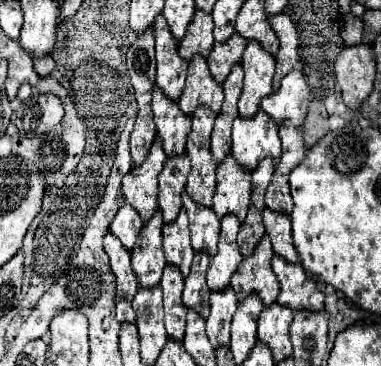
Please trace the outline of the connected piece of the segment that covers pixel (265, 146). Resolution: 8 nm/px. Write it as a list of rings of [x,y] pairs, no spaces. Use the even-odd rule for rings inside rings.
[[[259,110],[255,118],[237,118],[233,122],[233,154],[241,166],[253,170],[265,156],[279,160],[281,140],[275,122]]]

